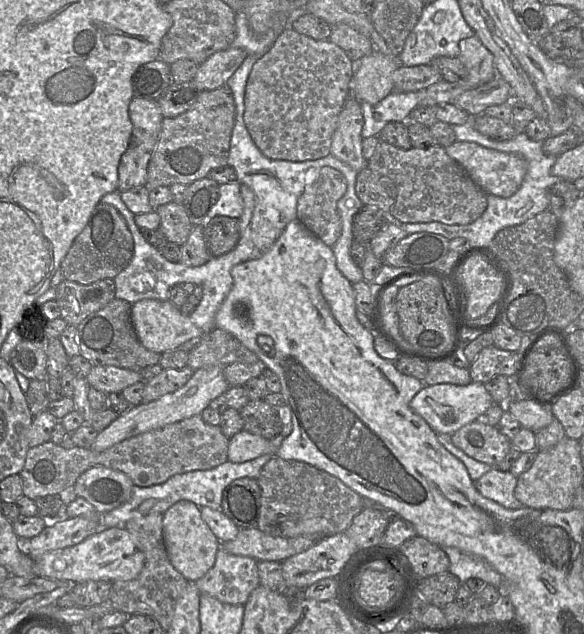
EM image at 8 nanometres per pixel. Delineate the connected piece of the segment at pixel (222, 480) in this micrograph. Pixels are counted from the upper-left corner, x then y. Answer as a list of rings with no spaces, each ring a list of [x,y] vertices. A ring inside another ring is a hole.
[[[264,454],[244,463],[225,463],[209,470],[197,470],[176,474],[162,484],[150,487],[133,485],[130,499],[124,504],[101,515],[101,528],[124,526],[136,517],[150,513],[164,514],[172,505],[181,500],[191,501],[199,507],[207,506],[214,510],[221,510],[223,490],[234,480],[248,477],[257,479],[262,467],[273,457],[273,454]]]

